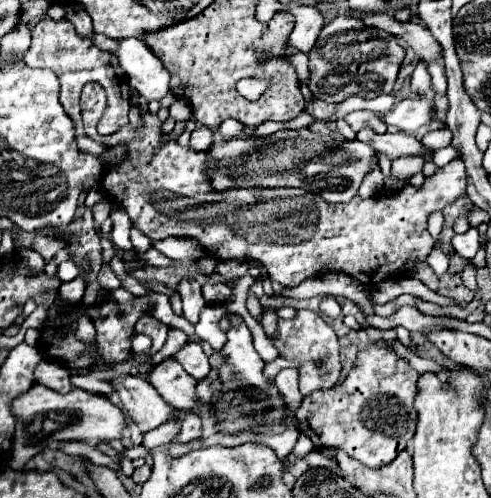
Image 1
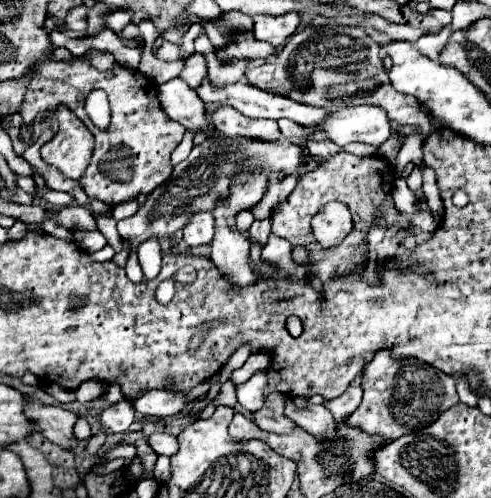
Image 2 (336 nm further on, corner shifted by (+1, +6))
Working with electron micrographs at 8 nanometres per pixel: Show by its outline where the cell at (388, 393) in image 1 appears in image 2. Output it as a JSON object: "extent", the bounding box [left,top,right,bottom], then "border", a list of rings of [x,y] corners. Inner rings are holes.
{"extent":[349,350,459,438],"border":[[[379,350],[363,372],[363,402],[349,424],[361,428],[369,434],[379,434],[383,438],[399,438],[409,432],[417,432],[433,420],[437,420],[445,410],[459,402],[455,390],[455,378],[427,364],[417,364],[417,360],[393,360],[389,350]]]}

